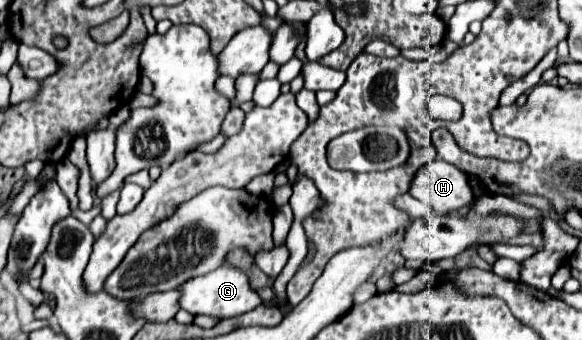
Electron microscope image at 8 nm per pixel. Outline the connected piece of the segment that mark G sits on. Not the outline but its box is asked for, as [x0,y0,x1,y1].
[181,265,263,317]

